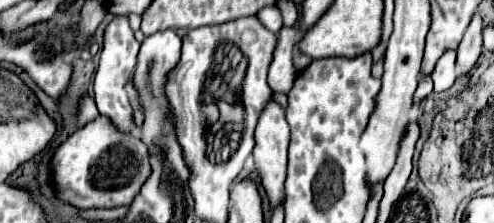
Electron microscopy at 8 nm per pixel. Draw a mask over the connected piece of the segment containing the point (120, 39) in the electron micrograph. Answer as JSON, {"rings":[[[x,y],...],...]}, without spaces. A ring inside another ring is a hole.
{"rings":[[[115,16],[113,22],[105,30],[103,50],[101,50],[101,60],[99,60],[99,66],[97,66],[93,90],[95,90],[95,102],[97,102],[99,114],[107,116],[117,126],[117,130],[121,130],[121,132],[133,132],[135,130],[135,120],[133,120],[135,110],[129,102],[125,86],[129,84],[129,80],[135,72],[137,52],[139,52],[139,42],[133,36],[133,30],[129,26],[127,16]]]}

